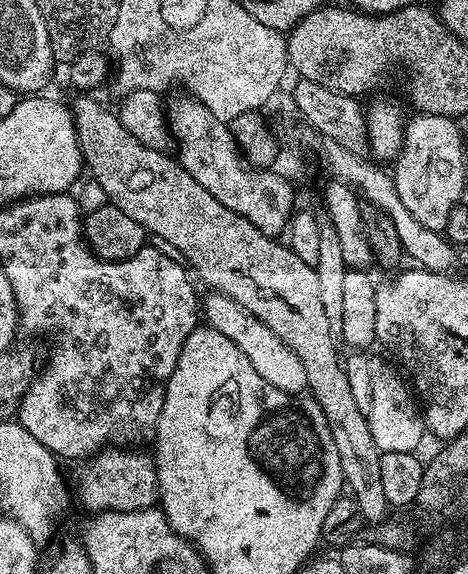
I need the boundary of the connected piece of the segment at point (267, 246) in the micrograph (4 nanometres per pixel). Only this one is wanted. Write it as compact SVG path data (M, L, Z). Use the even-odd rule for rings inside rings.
M96 96L76 97L80 98L70 102L70 109L80 156L87 173L88 170L92 173L91 181L100 185L105 199L122 208L126 216L138 220L151 237L153 234L161 238L165 247L173 246L168 248L187 263L197 279L200 277L208 285L209 291L238 300L246 312L258 316L302 360L307 393L322 408L330 436L338 444L338 460L342 460L347 489L351 491L358 485L358 476L364 477L367 486L382 486L382 472L378 468L381 451L371 435L367 413L358 408L350 393L342 354L336 351L338 338L330 332L330 322L322 308L315 266L306 264L290 245L263 234L250 220L210 196L171 153L150 148L130 136L120 123L119 113L111 114L98 99L92 98Z

